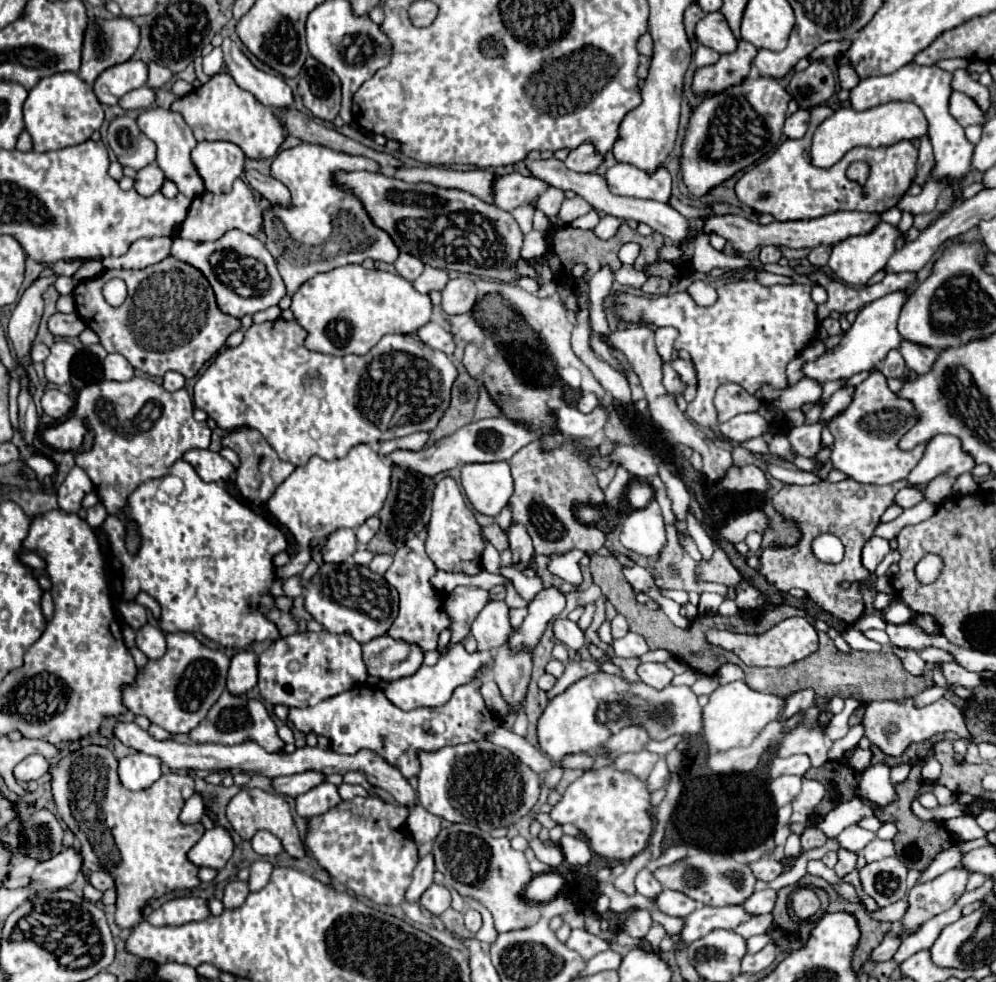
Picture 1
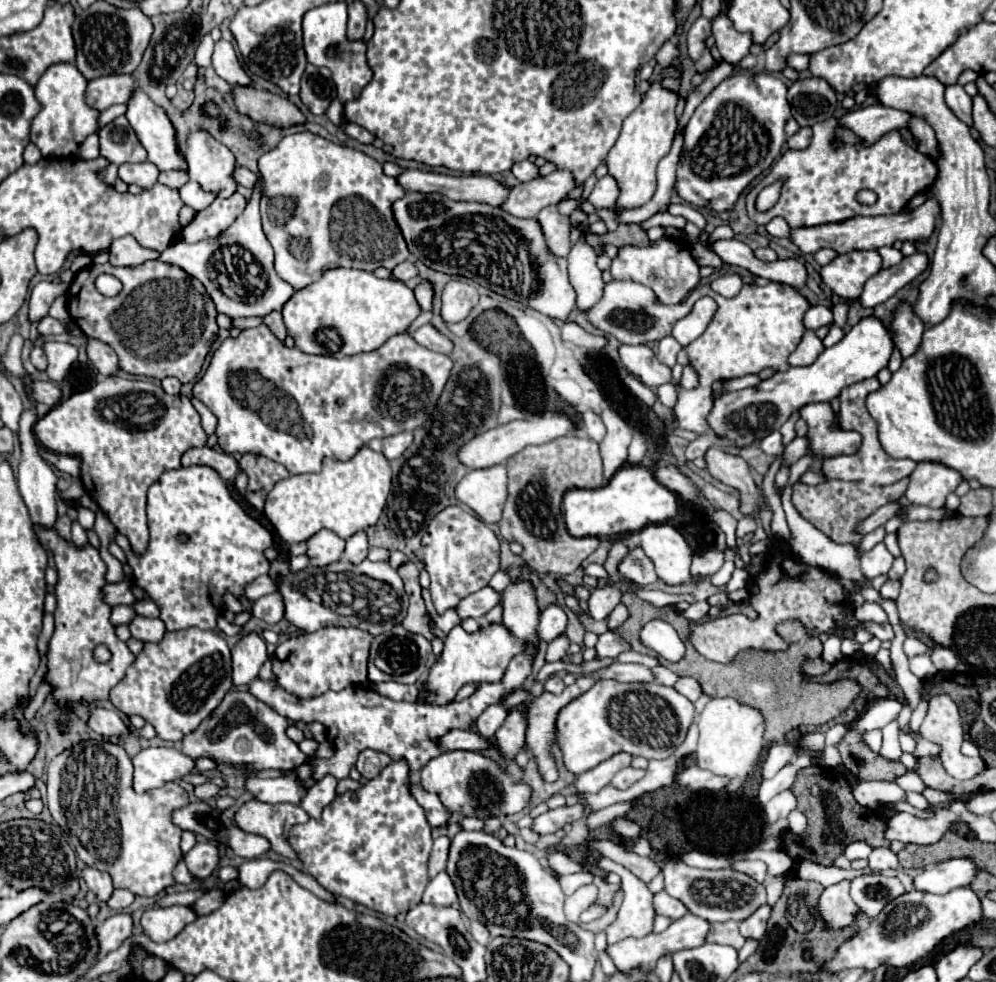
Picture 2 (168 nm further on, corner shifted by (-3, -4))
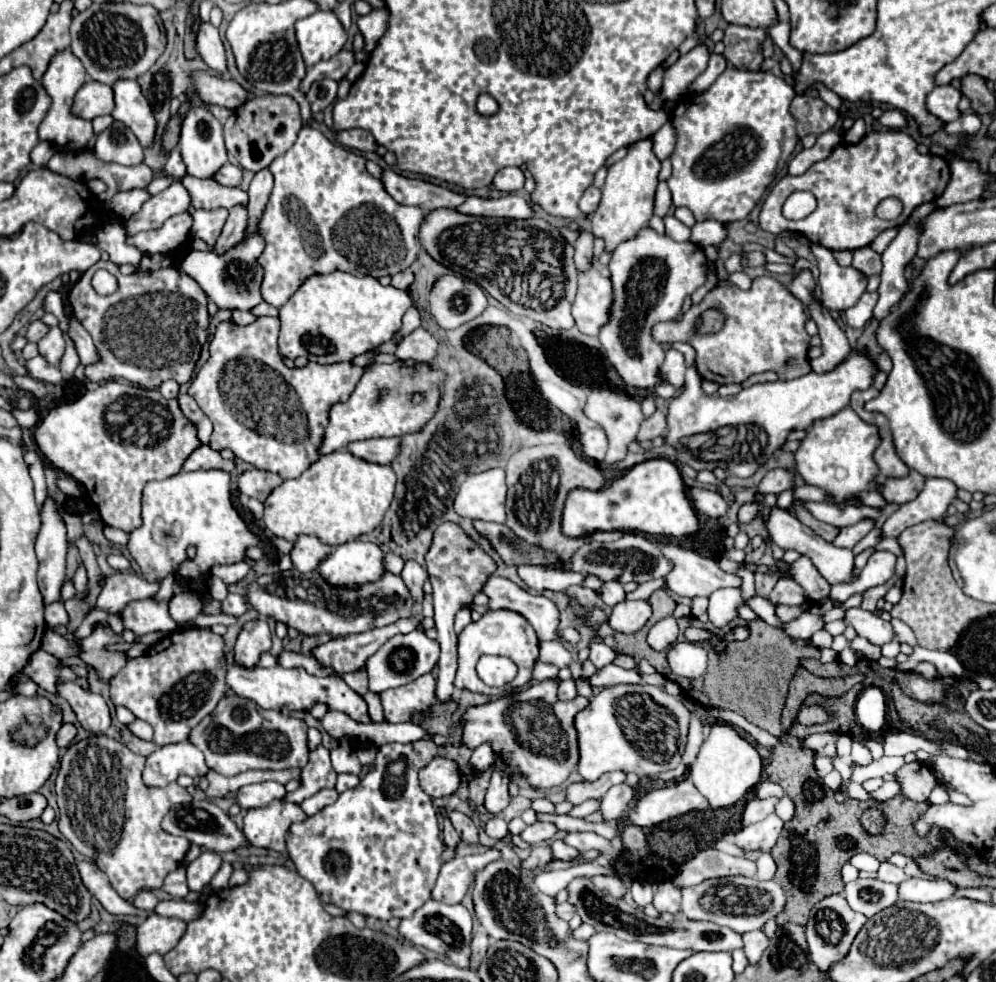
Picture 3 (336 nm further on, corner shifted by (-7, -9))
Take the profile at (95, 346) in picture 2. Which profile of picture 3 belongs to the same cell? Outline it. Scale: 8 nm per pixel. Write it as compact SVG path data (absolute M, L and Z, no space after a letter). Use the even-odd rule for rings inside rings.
M70 305L64 307L64 313L66 313L66 317L70 319L70 331L68 331L68 333L70 333L76 349L78 349L80 361L82 361L84 365L94 365L94 363L98 363L98 351L96 351L96 347L94 347L88 331L86 331L86 329L78 323L78 319L72 315Z

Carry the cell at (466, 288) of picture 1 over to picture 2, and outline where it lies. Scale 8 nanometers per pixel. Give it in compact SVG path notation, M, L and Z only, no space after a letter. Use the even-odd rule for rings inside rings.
M450 280L442 292L442 318L444 322L460 322L478 304L478 290L468 282Z

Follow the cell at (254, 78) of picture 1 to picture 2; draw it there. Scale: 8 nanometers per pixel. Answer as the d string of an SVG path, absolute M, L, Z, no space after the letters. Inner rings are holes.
M218 40L212 52L212 68L214 72L224 78L228 84L232 86L248 86L250 78L246 76L246 72L242 70L236 50L230 42L226 40Z

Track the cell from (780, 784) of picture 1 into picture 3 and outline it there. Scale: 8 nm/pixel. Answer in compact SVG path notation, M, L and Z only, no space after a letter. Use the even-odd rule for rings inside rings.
M772 813L764 821L754 823L750 827L744 827L742 831L738 831L736 845L746 847L746 849L770 851L776 845L778 837L782 833L782 827L784 827L784 821L776 813Z

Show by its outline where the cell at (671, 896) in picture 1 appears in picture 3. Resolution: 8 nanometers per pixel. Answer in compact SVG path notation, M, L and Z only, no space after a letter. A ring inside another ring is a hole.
M670 881L654 883L652 891L654 891L654 907L660 913L676 915L680 911L680 891Z

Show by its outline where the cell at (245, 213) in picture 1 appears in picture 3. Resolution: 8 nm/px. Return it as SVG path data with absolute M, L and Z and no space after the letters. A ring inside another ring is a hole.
M214 209L214 211L194 211L194 225L192 225L192 237L202 239L208 247L212 247L218 239L218 235L222 233L222 227L228 219L228 211L226 209Z

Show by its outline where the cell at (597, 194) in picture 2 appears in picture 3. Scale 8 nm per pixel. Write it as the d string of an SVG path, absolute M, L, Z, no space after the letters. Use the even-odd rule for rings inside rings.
M592 185L592 187L588 187L588 189L586 189L586 193L582 195L582 199L580 199L578 207L580 207L580 211L582 211L582 213L590 215L590 213L594 213L594 207L598 207L600 199L602 199L602 191L600 191L598 187L594 187L594 185Z

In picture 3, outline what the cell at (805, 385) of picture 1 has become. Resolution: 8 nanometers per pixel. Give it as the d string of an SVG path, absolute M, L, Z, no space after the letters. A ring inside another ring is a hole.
M844 407L832 417L818 419L808 427L808 435L800 443L796 457L796 469L808 485L826 489L836 505L848 505L846 499L858 491L872 491L878 487L878 467L872 459L878 447L878 427L864 423L850 407Z

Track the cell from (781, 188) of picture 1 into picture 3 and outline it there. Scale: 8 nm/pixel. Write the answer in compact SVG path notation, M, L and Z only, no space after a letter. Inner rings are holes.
M886 131L886 133L868 133L860 143L840 143L834 151L814 163L804 175L792 177L784 175L768 193L762 211L760 211L760 227L774 235L784 229L796 231L804 235L808 241L824 245L830 251L836 249L860 249L870 245L878 233L888 227L904 223L916 207L922 203L930 203L942 195L950 181L950 165L944 157L938 155L922 155L916 151L916 141L902 131ZM792 191L810 191L818 207L812 215L790 221L782 215L782 205ZM896 197L902 201L902 213L894 221L884 221L876 217L876 205L886 199Z

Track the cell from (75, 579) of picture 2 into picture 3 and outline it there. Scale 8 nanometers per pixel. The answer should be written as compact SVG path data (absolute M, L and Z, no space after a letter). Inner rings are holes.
M96 623L92 635L86 639L76 639L78 647L82 647L82 655L78 655L86 665L90 665L102 681L114 679L114 675L126 665L128 657L124 651L108 651L106 647L112 643L124 643L122 635L116 635L104 623Z

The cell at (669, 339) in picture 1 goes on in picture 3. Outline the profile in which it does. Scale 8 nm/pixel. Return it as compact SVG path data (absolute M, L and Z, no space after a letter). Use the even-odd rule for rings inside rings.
M668 349L664 365L660 367L660 371L668 383L672 383L674 387L682 387L684 385L684 371L686 371L682 353L676 349Z

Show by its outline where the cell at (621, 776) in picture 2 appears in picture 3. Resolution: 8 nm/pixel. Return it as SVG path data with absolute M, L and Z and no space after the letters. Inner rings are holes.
M628 783L614 785L602 799L600 799L600 811L606 821L614 823L618 821L626 811L630 801L634 799L634 789Z

